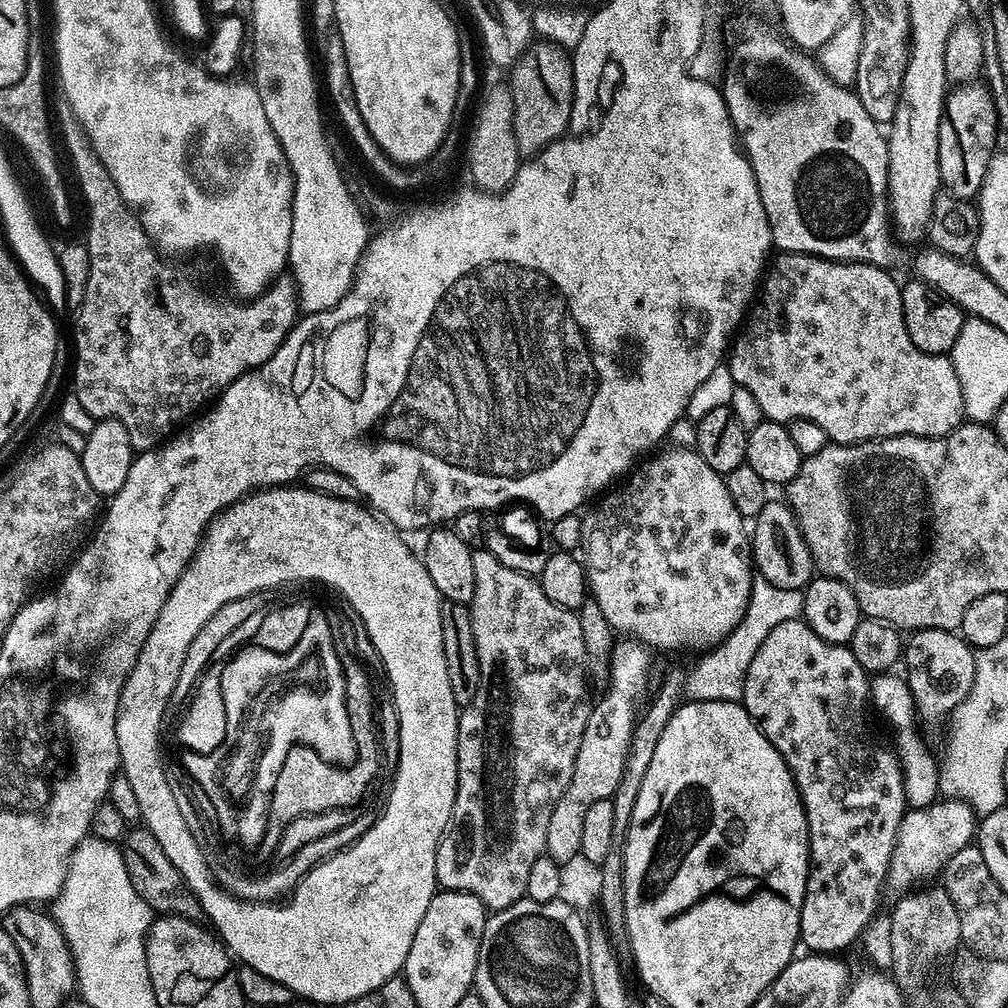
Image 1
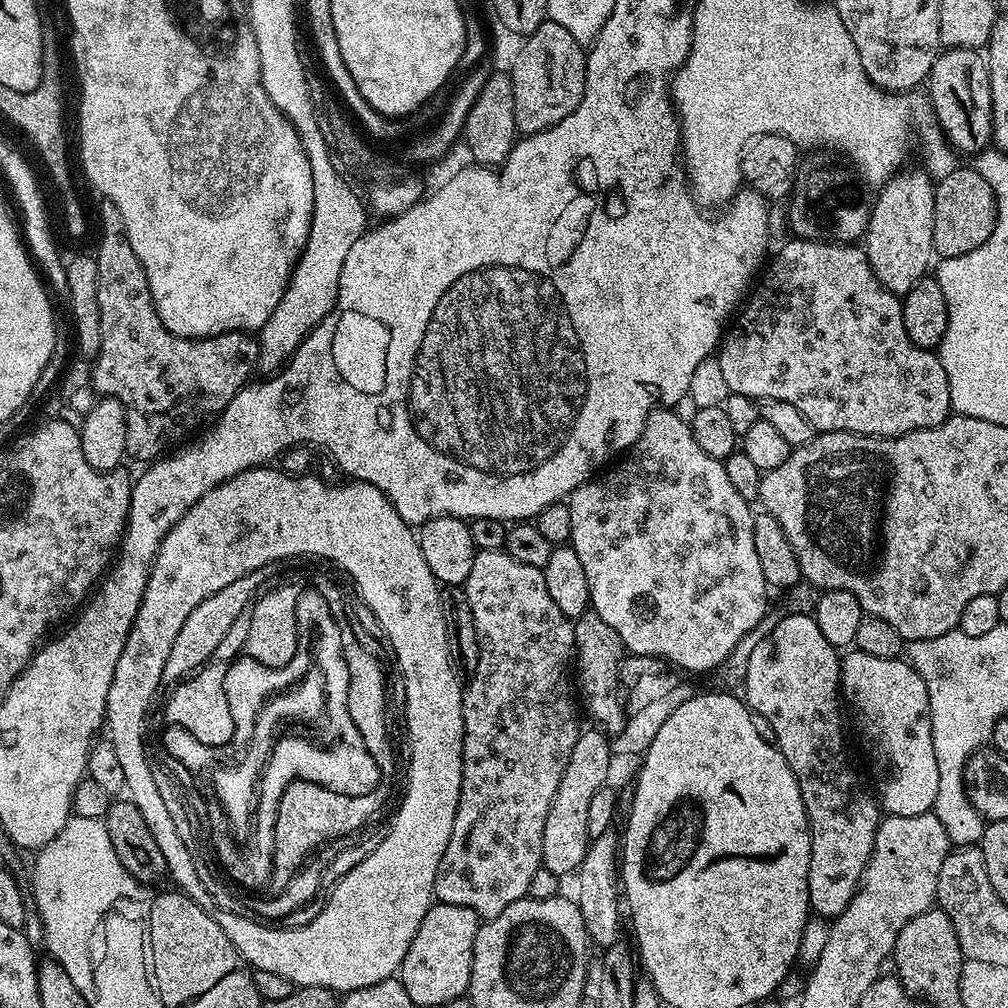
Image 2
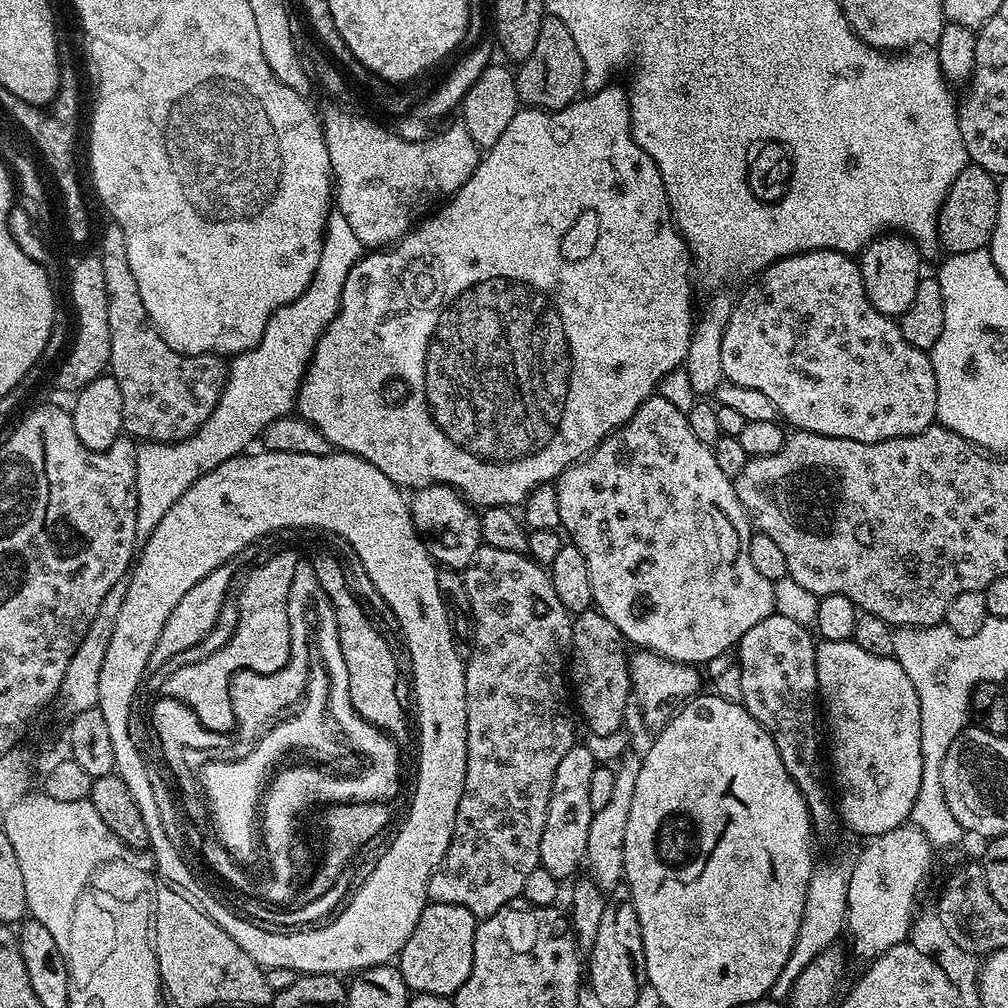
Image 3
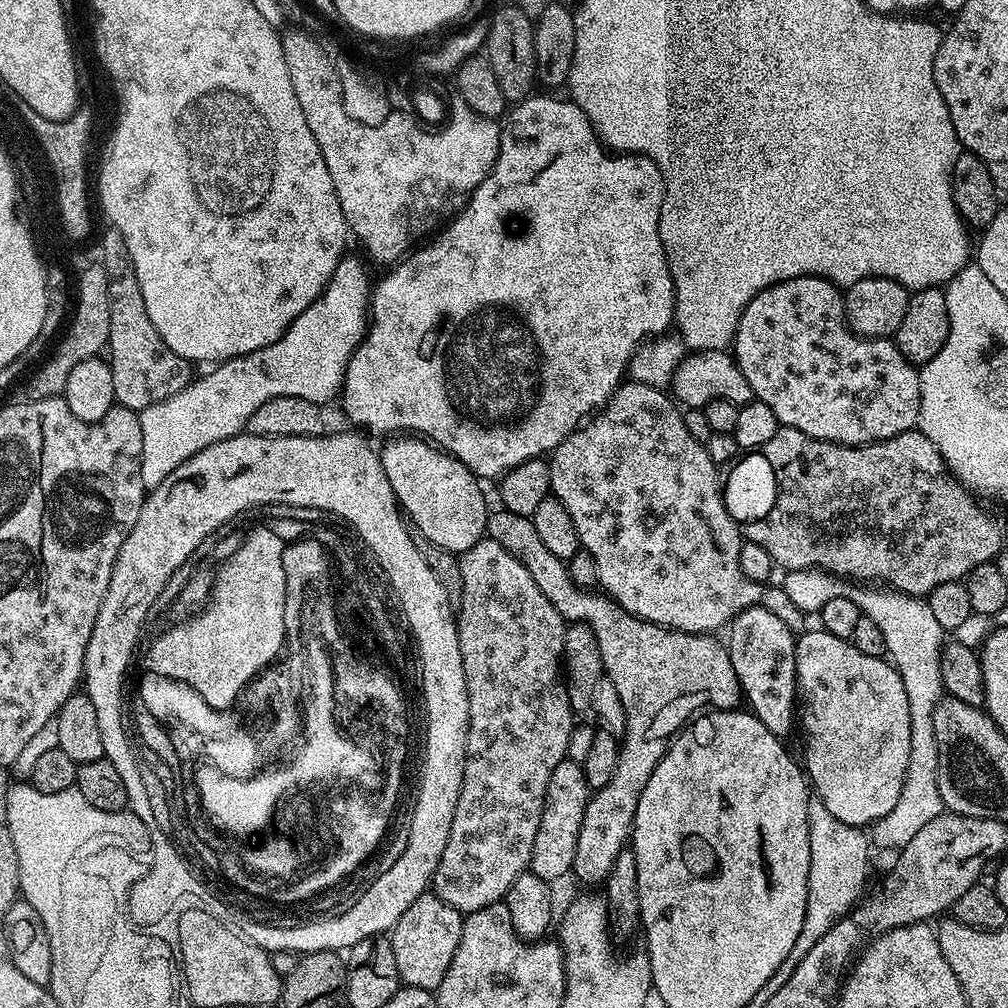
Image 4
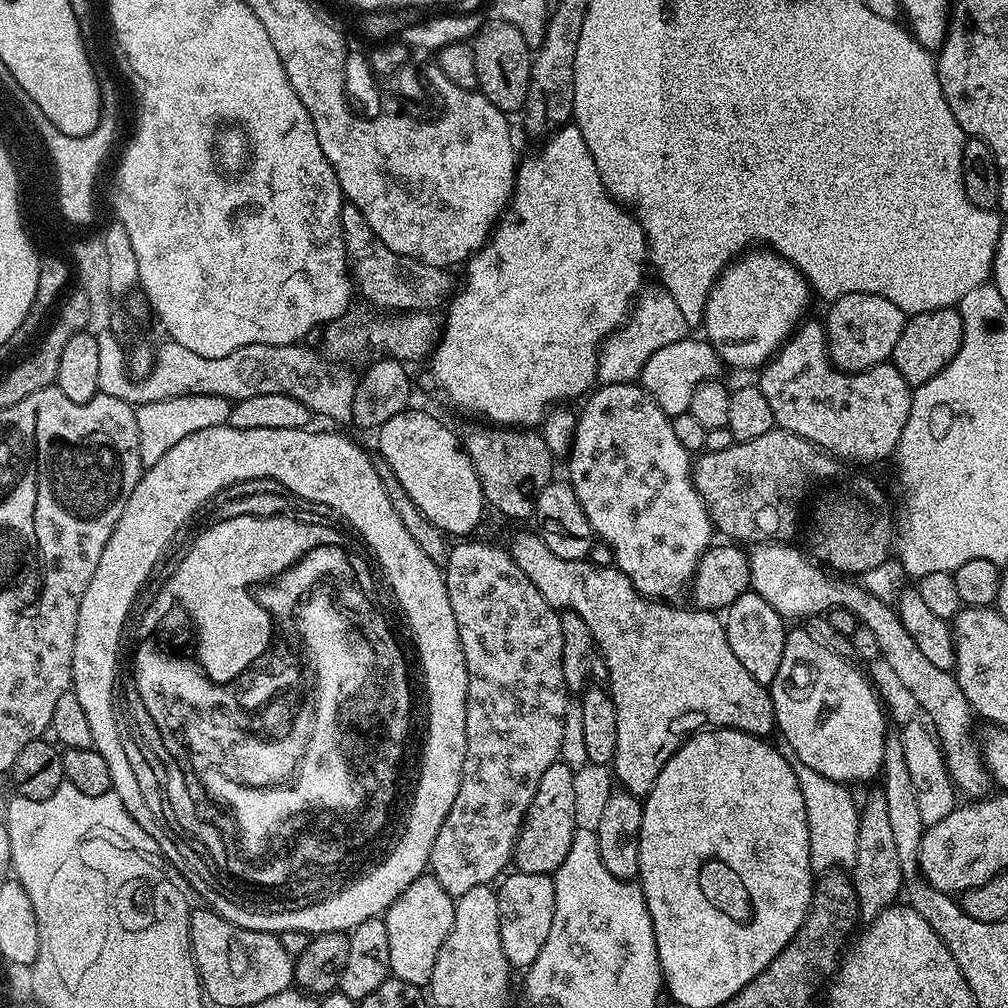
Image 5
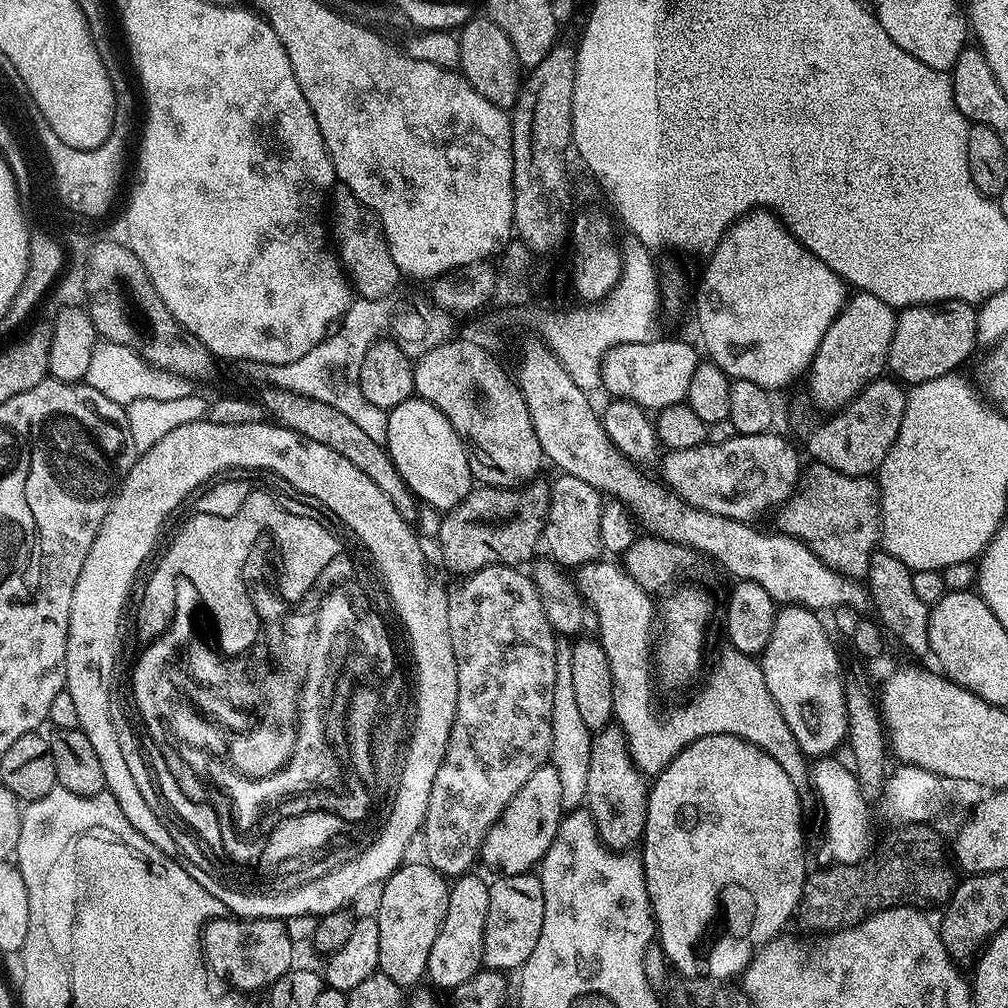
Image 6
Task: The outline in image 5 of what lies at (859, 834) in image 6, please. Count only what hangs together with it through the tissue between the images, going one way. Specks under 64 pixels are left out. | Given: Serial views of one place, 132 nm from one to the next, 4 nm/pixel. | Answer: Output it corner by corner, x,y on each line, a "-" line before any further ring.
775,733
772,738
773,747
776,747
782,758
790,765
794,776
798,779
799,790
806,805
807,830
810,834
810,862
813,871
829,871
838,867
853,865
857,856
857,826
859,824
859,807
845,785
823,778
816,770
802,762
794,746
787,741
786,736

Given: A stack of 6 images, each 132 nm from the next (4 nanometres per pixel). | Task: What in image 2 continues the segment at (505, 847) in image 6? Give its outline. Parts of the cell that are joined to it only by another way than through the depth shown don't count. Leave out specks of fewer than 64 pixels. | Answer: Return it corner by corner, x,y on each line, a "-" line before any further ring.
599,730
581,731
574,742
574,750
570,754
570,762
566,762
566,770
562,770
562,782
558,782
558,790
554,794
554,802
550,802
550,814
546,814
546,830
542,830
542,867
550,870
555,876
562,876
577,871
586,856
590,837
586,830
586,818
590,815
590,802
598,790
609,783
608,771
612,768
614,755
609,737

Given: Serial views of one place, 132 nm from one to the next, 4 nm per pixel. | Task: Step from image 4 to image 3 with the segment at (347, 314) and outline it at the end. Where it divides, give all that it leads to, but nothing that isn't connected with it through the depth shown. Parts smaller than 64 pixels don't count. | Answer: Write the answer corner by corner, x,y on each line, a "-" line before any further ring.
338,210
328,213
324,227
322,254
318,258
318,270
310,286
294,302
282,306
266,322
262,338
253,348
237,352
228,364
228,380
220,400
214,406
210,418
199,430
185,440
170,444
144,442
136,450
136,538
143,542
150,538
154,526
162,522
162,514
190,490
198,478
210,470
222,466
230,458
247,453
252,443
263,437
264,427
280,416
293,411
300,382
322,334
330,322
340,313
342,286
346,286
346,274
360,261
362,245
350,222

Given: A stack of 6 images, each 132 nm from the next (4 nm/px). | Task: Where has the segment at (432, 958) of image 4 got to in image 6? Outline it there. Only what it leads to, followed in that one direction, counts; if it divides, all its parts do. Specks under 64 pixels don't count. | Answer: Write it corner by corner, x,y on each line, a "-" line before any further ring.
405,862
396,871
388,875
383,881
380,892
380,905
374,909
378,922
378,962
379,971
386,974
386,978
394,978
402,989
411,989
411,984
416,984
425,979
428,967
426,958
430,958
430,946
434,946
434,938
438,938
438,930
446,918
448,905
449,881
437,868
427,862

